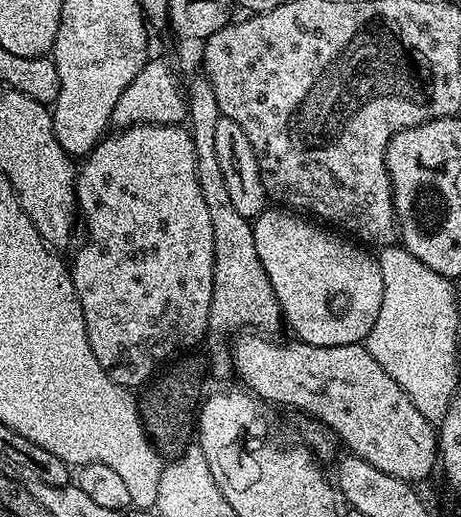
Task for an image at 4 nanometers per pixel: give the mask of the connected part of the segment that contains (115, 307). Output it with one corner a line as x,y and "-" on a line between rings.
139,123
136,127
124,127
118,133
112,134
110,137
100,139
97,146
94,147
82,160
81,166
78,168
75,176
75,201
77,204
78,214
81,216
81,227
87,230
87,236
83,239
83,244
75,251
75,256
69,259
69,270
71,272
71,280
73,281
73,289
77,293
77,297
81,301
81,309
85,317
85,325
87,326
87,336
89,337
89,345
93,349
93,357
97,357
97,365
101,365
101,369
105,369
107,376
117,385
128,389
142,388
143,384
160,370
172,357
178,356
180,353
186,352
194,343
199,343
203,339
203,334
208,334
209,328
207,318
209,317
209,305
213,297
213,265
215,264
215,238
213,237
213,221
209,221
209,209
205,205
205,201
201,198
201,185
197,185
197,161
195,160
195,150
193,149
193,141
191,140
191,132
183,125
157,125
156,123

